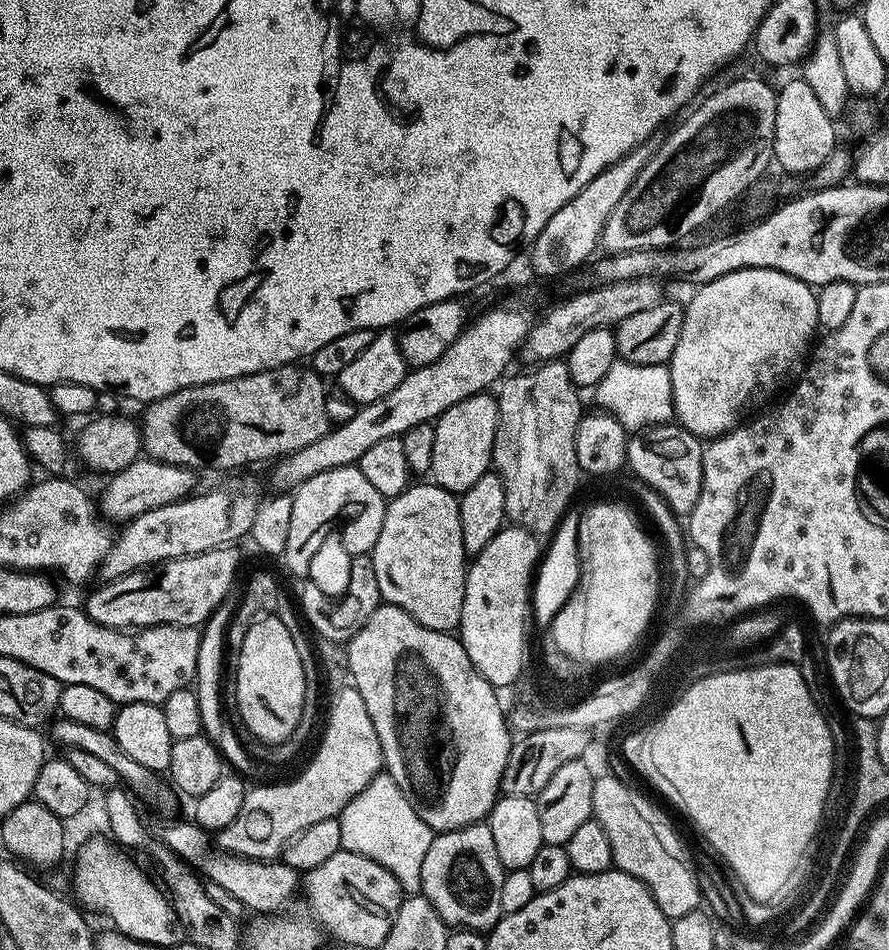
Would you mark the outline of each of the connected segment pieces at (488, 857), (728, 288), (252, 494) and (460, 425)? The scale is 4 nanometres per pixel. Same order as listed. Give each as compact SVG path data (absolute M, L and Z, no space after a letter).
M486 822L453 832L433 835L423 859L420 892L453 929L487 933L502 915L502 882L505 868L500 861L494 834Z
M743 268L737 272L726 274L717 280L711 280L709 284L699 285L695 291L696 293L693 294L692 301L686 304L684 308L682 334L678 338L678 346L674 346L674 354L670 361L673 406L675 408L675 419L679 421L683 428L690 430L701 438L715 438L732 431L734 426L739 425L749 415L747 412L755 404L760 404L763 400L770 399L788 379L791 381L801 371L802 365L805 363L806 357L813 347L814 337L818 332L818 325L820 323L820 319L818 318L818 302L816 301L816 292L813 285L802 282L790 274L782 274L778 270L770 270L769 268Z
M232 474L229 480L221 482L209 492L201 491L186 500L180 500L170 506L162 506L127 521L123 525L124 533L113 539L106 558L100 563L98 576L101 581L119 580L131 572L138 572L154 564L163 564L165 560L177 560L183 556L193 556L209 552L215 548L235 545L251 533L254 516L262 499L260 484L252 476Z
M483 391L479 392L477 396L466 398L454 406L450 406L450 410L443 412L434 421L434 458L430 476L439 488L445 488L447 492L464 493L470 486L474 486L474 482L478 482L478 478L482 478L484 473L489 471L492 464L494 438L496 431L500 428L500 406L495 395L488 395L492 394Z

